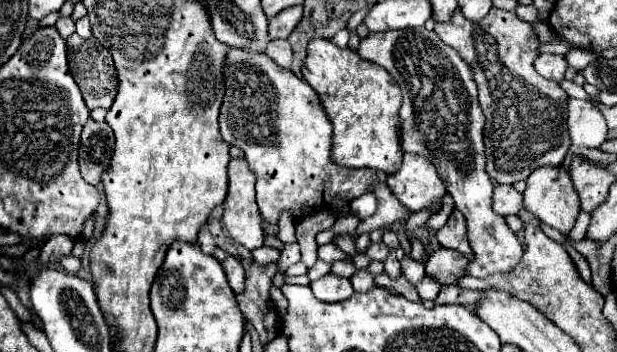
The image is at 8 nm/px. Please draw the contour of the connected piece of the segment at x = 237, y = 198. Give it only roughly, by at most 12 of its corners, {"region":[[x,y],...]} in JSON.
{"region":[[246,159],[228,163],[222,225],[246,247],[264,245],[256,177]]}

